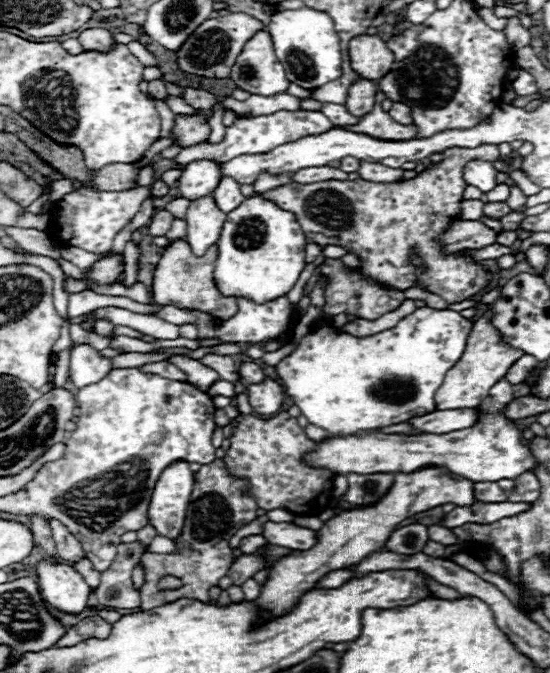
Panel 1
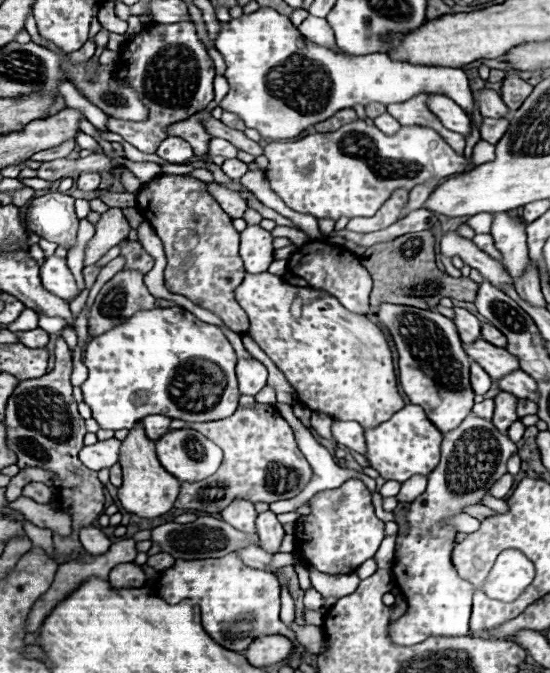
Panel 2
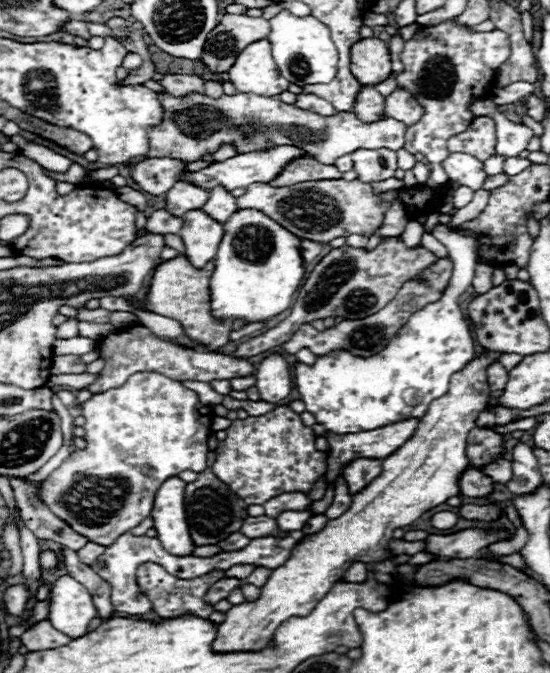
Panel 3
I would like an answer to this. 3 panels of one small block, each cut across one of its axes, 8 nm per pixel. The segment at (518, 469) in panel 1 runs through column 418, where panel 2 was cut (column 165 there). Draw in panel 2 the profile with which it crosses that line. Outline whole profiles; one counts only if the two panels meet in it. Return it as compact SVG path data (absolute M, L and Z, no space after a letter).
M190 428L172 430L172 432L164 434L164 438L156 440L156 452L158 452L160 464L180 482L200 482L200 480L212 476L222 462L220 446L216 446L210 438L206 438L204 434L190 430Z

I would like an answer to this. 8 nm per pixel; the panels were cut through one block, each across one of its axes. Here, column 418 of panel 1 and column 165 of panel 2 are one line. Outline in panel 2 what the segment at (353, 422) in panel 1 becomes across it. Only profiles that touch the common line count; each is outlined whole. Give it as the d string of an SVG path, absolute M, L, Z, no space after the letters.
M178 306L140 310L106 334L94 336L84 348L84 364L88 366L88 378L82 384L84 402L92 408L92 418L104 430L130 430L136 420L150 414L162 414L186 422L210 422L228 418L238 408L240 390L234 370L234 348L218 326L198 320L194 314Z

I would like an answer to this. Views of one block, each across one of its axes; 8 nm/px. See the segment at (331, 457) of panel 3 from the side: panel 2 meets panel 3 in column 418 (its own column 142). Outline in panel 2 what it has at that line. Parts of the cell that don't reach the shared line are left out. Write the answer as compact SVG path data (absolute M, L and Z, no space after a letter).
M150 414L148 418L142 418L144 422L144 428L146 428L146 434L150 440L158 440L162 438L166 432L170 432L170 422L172 418L168 416L162 416L162 414Z

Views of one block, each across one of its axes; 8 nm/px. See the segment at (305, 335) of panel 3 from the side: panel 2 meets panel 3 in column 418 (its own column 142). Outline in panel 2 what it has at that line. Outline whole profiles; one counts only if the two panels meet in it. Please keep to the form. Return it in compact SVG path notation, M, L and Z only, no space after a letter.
M120 270L102 286L100 294L96 296L88 318L88 328L94 336L100 336L138 310L156 308L154 300L156 298L144 286L138 270Z

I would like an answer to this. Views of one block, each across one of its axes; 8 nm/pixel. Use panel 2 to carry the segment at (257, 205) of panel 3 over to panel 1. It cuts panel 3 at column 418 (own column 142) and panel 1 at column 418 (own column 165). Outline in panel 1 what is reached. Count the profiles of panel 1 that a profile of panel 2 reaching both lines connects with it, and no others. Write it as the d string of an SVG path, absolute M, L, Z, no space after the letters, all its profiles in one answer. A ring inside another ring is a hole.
M476 146L472 150L468 148L452 148L444 152L444 160L438 166L428 166L424 172L420 172L412 180L402 180L402 182L392 182L392 184L376 184L376 182L364 182L360 178L356 180L329 180L324 182L314 182L312 186L278 186L276 190L268 190L264 194L252 194L252 196L262 196L268 198L276 204L282 206L282 210L288 210L296 214L296 220L300 222L308 242L320 244L320 246L344 246L348 252L354 252L362 258L360 270L382 284L394 286L398 290L410 288L416 280L426 286L430 292L442 296L446 302L462 302L468 300L470 296L478 294L484 286L490 282L490 274L482 268L476 266L470 258L456 258L454 254L444 256L440 248L436 246L434 238L440 236L452 220L456 220L460 212L460 202L462 194L466 188L466 182L462 178L462 168L470 160L496 160L500 156L498 146ZM416 248L424 264L428 266L426 274L420 274L412 264L410 264L410 250Z

